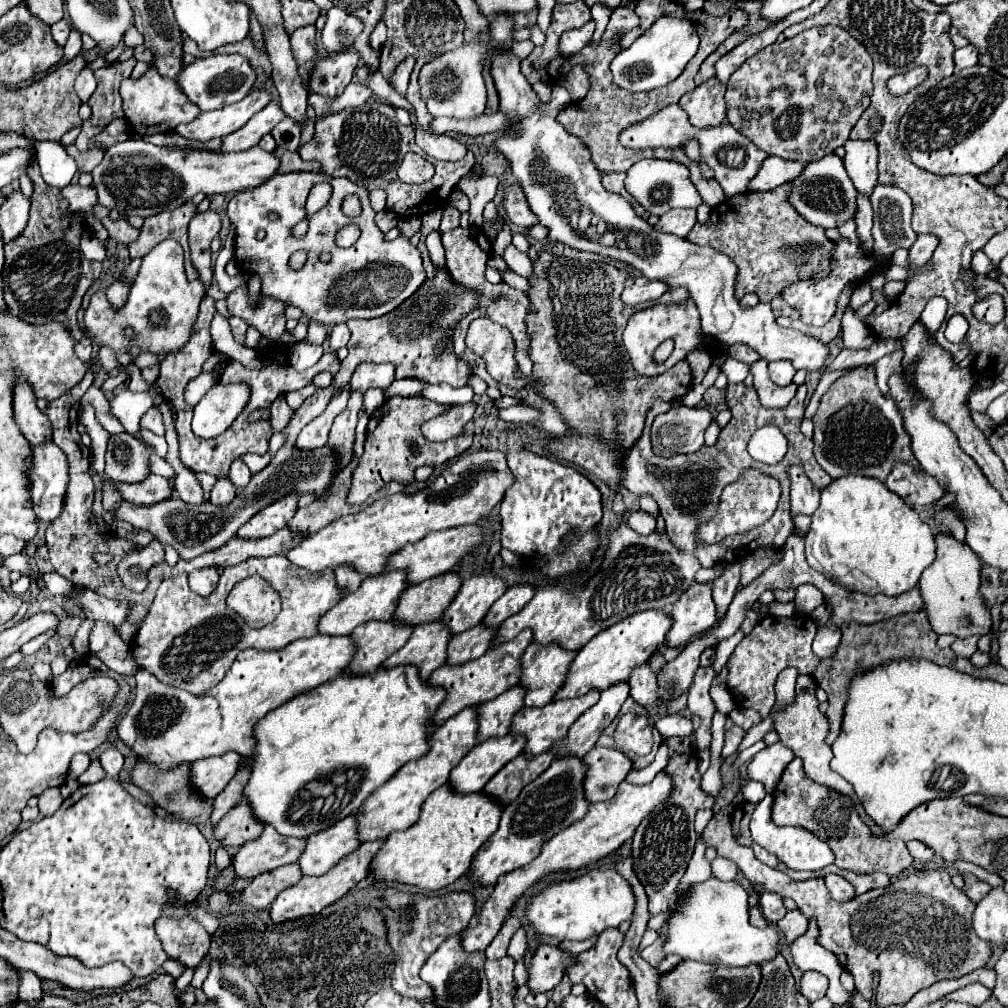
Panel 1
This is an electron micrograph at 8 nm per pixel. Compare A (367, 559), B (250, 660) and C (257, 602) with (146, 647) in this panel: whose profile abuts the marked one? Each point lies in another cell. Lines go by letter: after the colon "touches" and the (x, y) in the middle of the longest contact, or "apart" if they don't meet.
A: touches (305, 569)
B: touches (227, 669)
C: touches (270, 585)

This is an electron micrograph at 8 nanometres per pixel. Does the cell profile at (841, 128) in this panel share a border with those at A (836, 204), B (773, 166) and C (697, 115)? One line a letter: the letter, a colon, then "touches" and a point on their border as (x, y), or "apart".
A: touches (820, 158)
B: touches (787, 159)
C: touches (725, 102)

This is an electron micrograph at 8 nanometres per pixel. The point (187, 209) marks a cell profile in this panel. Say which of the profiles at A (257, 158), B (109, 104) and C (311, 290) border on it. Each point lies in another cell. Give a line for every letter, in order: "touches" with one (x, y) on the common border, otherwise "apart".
A: touches (178, 206)
B: apart
C: apart

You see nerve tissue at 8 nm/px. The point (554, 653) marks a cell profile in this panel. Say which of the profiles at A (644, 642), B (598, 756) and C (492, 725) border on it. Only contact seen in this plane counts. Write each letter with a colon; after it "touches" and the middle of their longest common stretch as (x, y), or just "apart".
A: touches (564, 675)
B: apart
C: touches (523, 695)

